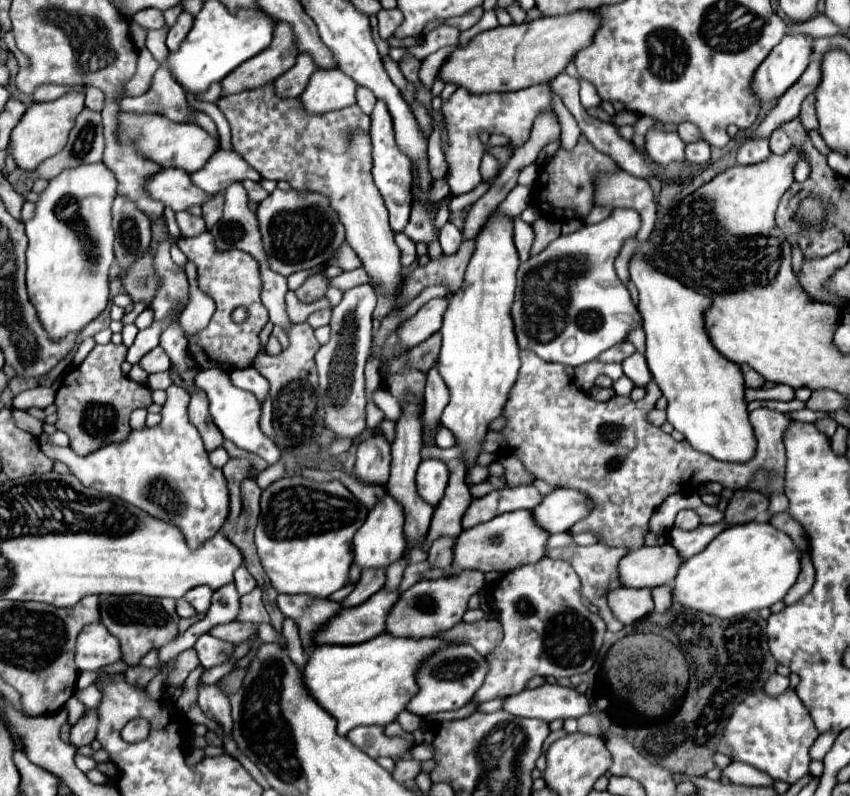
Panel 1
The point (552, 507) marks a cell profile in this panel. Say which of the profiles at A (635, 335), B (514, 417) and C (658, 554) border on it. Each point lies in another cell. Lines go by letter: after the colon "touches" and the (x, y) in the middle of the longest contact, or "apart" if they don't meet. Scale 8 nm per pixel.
A: apart
B: touches (580, 493)
C: apart

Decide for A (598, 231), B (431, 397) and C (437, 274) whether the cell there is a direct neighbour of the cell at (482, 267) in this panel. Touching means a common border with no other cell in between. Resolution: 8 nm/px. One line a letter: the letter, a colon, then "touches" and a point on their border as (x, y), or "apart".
A: touches (512, 306)
B: touches (448, 390)
C: touches (466, 268)

